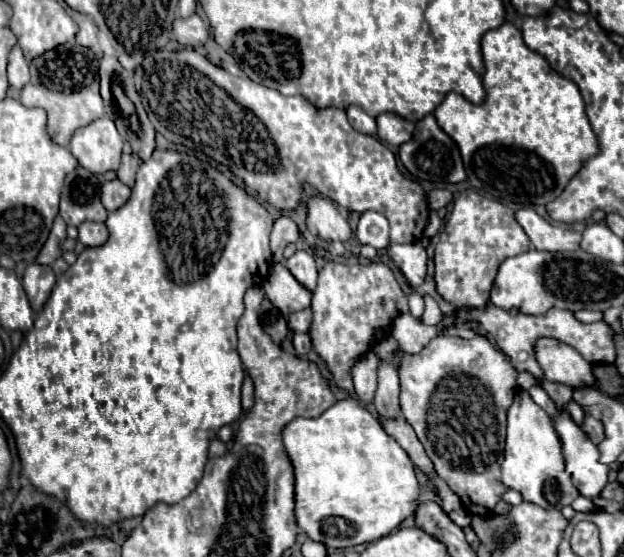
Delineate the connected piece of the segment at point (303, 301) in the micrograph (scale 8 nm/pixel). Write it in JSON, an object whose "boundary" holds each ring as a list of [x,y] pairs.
{"boundary":[[[273,263],[269,269],[269,277],[263,285],[267,299],[283,313],[295,313],[295,311],[303,311],[311,305],[311,291],[303,285],[299,285],[299,281],[291,275],[291,271],[281,265],[281,263]]]}

